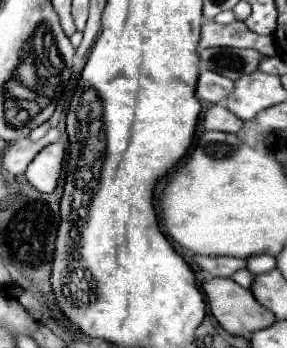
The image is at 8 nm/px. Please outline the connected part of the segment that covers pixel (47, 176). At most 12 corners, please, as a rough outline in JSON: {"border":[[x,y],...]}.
{"border":[[50,143],[32,159],[24,177],[50,193],[62,169],[62,143]]}

